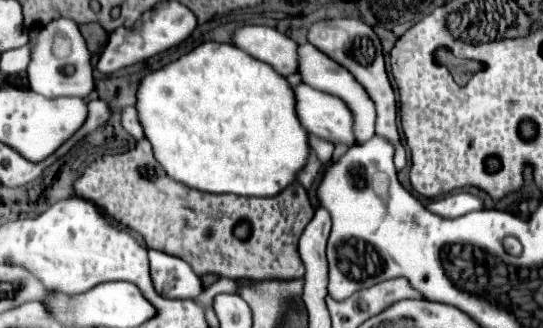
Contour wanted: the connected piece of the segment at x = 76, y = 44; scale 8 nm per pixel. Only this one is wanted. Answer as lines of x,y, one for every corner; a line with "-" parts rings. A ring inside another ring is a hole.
60,17
42,27
42,33
32,51
32,61
28,65
28,81
30,89
44,97
86,97
94,89
86,41
72,19
-
68,65
74,67
74,73
70,75
64,71

